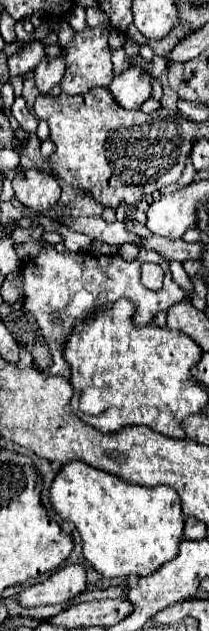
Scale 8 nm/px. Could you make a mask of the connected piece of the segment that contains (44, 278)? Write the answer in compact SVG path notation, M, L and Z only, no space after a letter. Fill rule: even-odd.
M44 243L36 259L30 259L22 267L22 277L24 277L24 303L22 303L24 311L30 311L36 317L54 357L54 363L48 371L52 375L64 375L64 377L70 377L70 367L62 359L64 341L70 337L72 329L98 307L124 297L132 301L136 307L134 323L150 325L158 311L168 311L168 307L184 299L184 291L172 281L168 263L162 261L158 253L148 251L148 249L140 249L138 259L126 261L120 255L94 257L88 253L72 253L72 251L58 253L54 245ZM144 261L158 263L164 269L164 287L160 291L150 291L140 283L140 263Z

